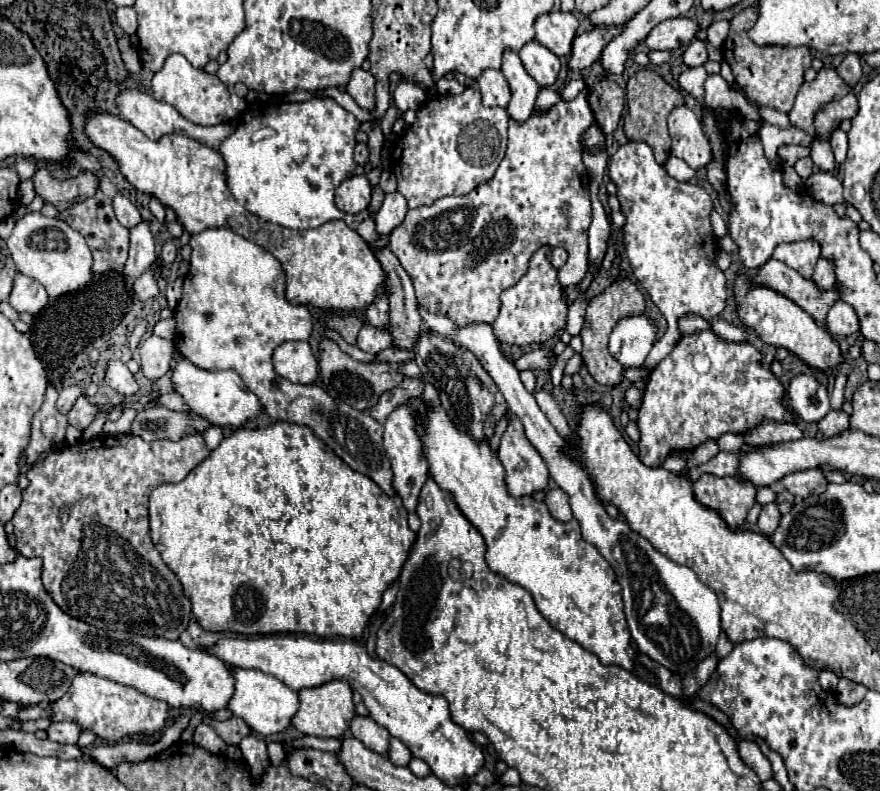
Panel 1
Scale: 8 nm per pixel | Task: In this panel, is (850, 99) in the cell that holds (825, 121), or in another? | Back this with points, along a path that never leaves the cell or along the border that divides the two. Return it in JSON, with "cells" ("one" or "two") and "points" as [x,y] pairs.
{"cells":"one","points":[[842,113]]}

